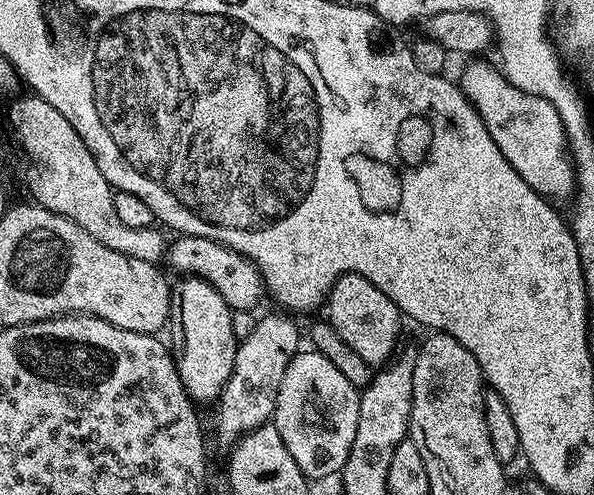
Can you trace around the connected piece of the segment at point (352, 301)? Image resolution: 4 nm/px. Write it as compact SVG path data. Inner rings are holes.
M340 275L328 293L328 307L327 321L335 333L339 333L339 337L343 337L343 341L347 341L347 345L351 345L370 367L377 369L392 360L398 346L397 338L401 335L403 316L387 293L375 289L375 285L362 275Z

